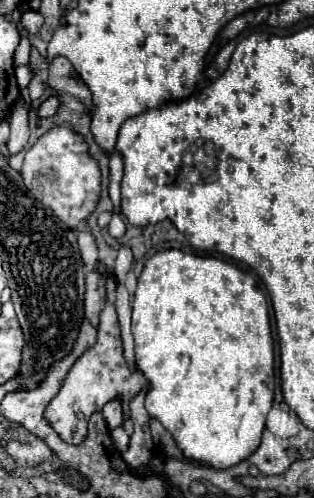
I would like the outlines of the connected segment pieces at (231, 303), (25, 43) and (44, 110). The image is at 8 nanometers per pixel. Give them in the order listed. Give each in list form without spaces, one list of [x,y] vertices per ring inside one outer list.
[[[162,250],[150,256],[144,264],[144,270],[138,278],[138,286],[134,292],[134,304],[132,304],[132,334],[136,342],[136,366],[150,382],[150,390],[146,394],[146,410],[152,418],[160,420],[160,424],[174,436],[178,448],[188,456],[198,460],[200,464],[226,470],[230,466],[236,466],[240,460],[248,458],[256,446],[260,444],[260,436],[266,424],[266,414],[272,408],[274,398],[274,342],[270,334],[270,318],[268,318],[268,304],[264,294],[260,292],[256,280],[240,270],[236,264],[226,262],[222,258],[212,256],[198,256],[188,254],[182,250]]]
[[[22,38],[22,40],[20,40],[20,46],[16,48],[14,62],[16,62],[16,64],[28,64],[28,62],[30,62],[30,50],[32,50],[30,40],[28,40],[28,38]]]
[[[58,96],[46,98],[46,100],[38,106],[38,118],[52,118],[52,116],[58,112],[58,106],[60,106]]]

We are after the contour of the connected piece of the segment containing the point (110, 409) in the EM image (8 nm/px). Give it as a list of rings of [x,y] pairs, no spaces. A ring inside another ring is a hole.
[[[108,402],[108,404],[104,406],[102,414],[104,414],[104,420],[108,422],[108,428],[110,428],[110,430],[122,426],[122,420],[124,420],[124,418],[122,418],[122,406],[120,406],[120,402]]]

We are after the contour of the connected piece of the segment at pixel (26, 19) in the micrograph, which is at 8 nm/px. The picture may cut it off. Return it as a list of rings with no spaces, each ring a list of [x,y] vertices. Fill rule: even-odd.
[[[30,10],[30,12],[22,14],[22,24],[24,24],[24,28],[26,28],[30,34],[36,34],[36,32],[42,28],[42,24],[44,24],[44,16],[42,16],[40,12]]]

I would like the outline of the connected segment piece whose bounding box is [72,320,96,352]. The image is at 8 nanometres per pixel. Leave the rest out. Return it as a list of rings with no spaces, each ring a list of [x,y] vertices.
[[[84,320],[82,322],[82,326],[80,326],[80,334],[78,334],[78,338],[76,338],[76,346],[72,348],[72,350],[86,350],[86,348],[90,348],[92,344],[96,342],[96,328],[88,322],[88,320]]]

